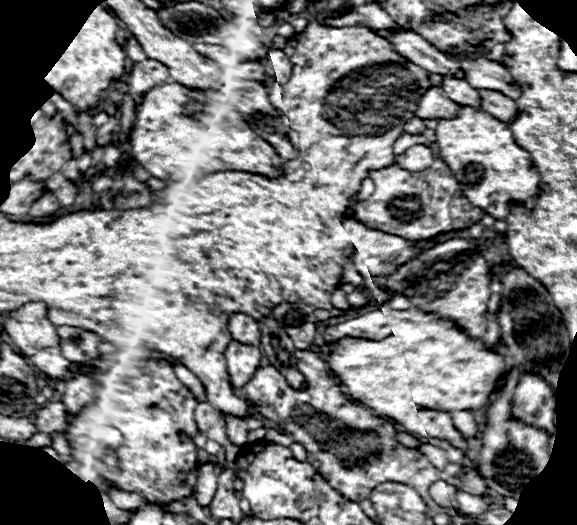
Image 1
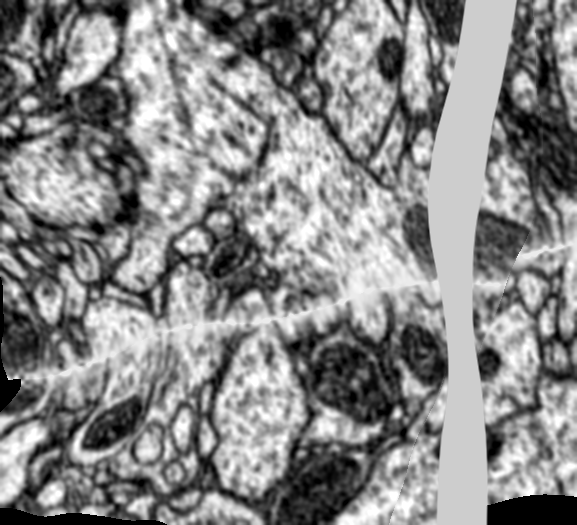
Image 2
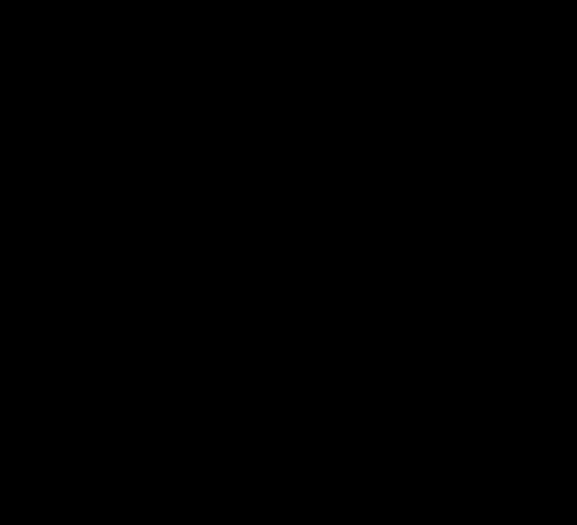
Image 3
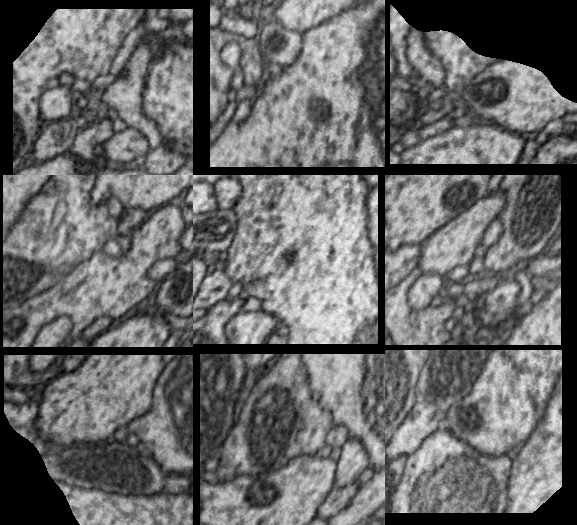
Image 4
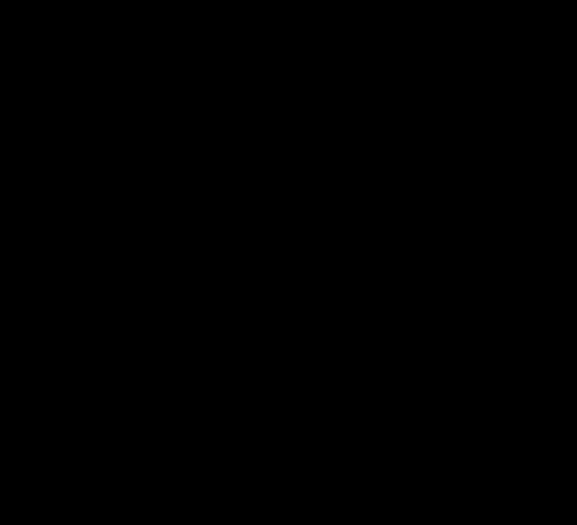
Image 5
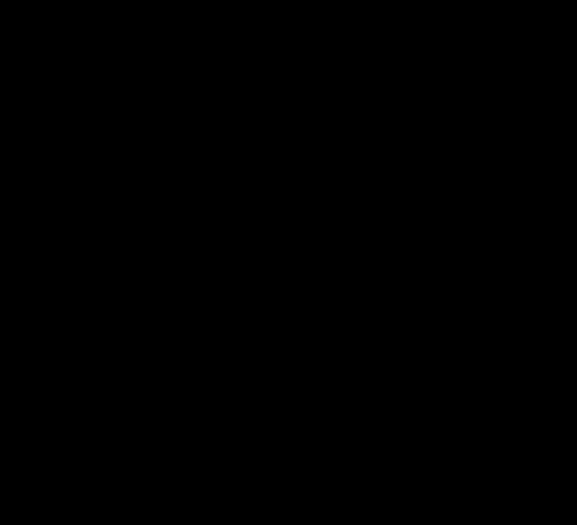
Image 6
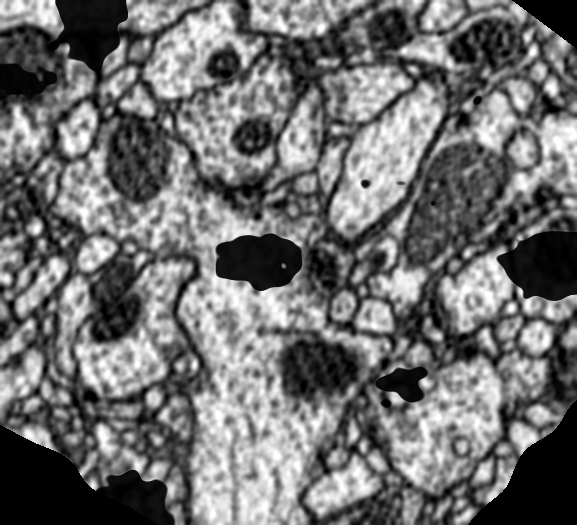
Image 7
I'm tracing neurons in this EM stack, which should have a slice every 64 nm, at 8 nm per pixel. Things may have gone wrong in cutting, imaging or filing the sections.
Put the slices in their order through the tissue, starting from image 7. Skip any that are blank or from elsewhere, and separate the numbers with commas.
7, 1, 2, 4

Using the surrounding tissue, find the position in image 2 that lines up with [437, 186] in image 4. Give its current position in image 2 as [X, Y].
[371, 60]

